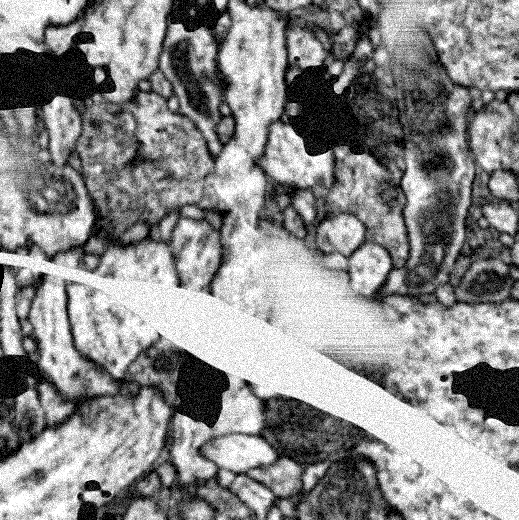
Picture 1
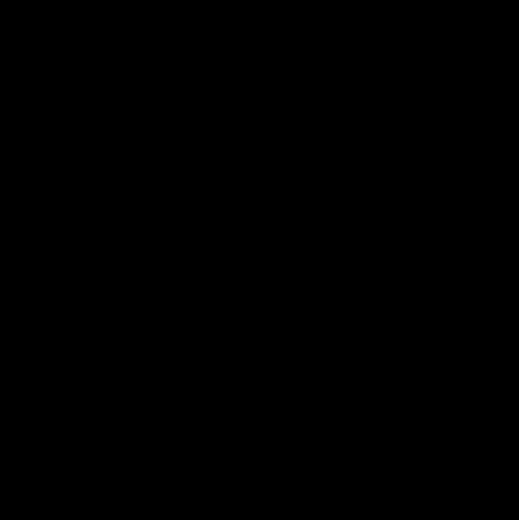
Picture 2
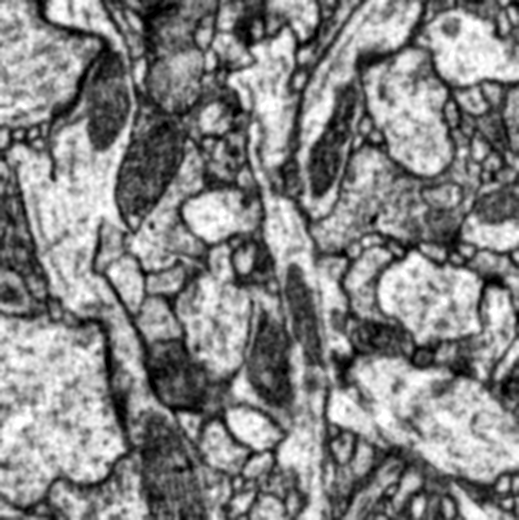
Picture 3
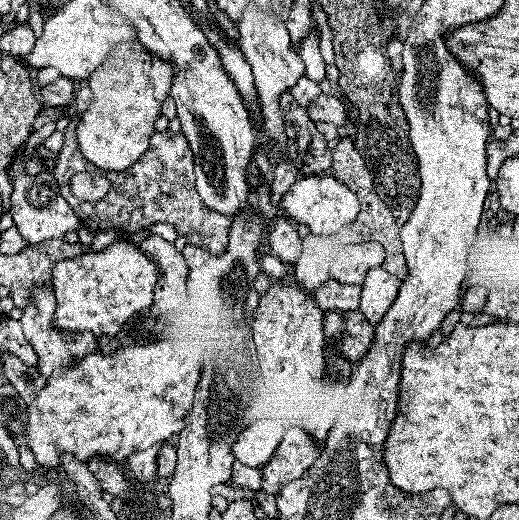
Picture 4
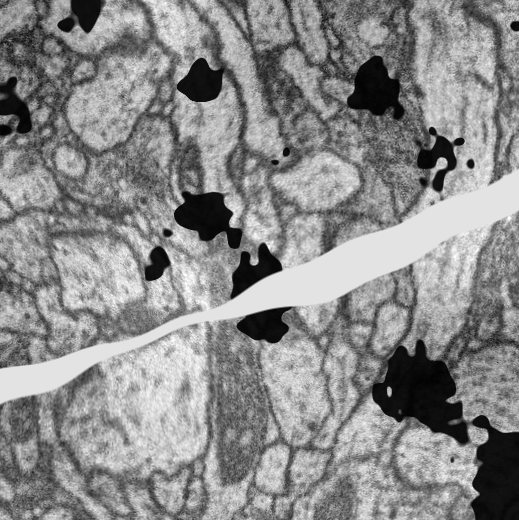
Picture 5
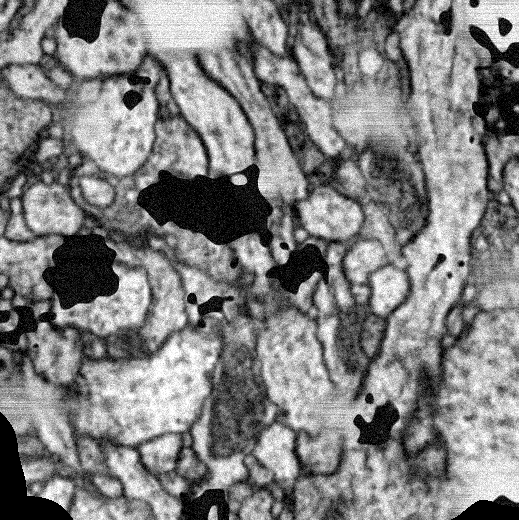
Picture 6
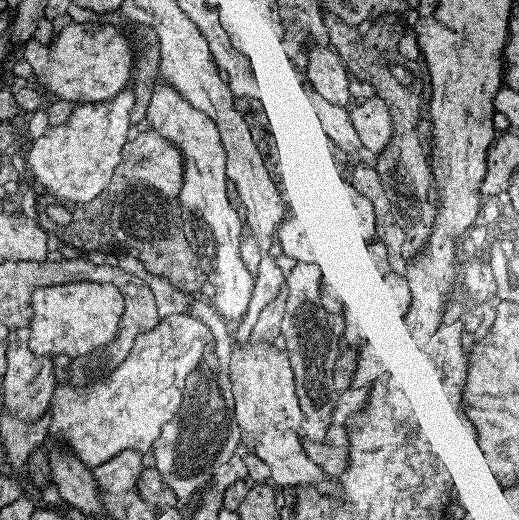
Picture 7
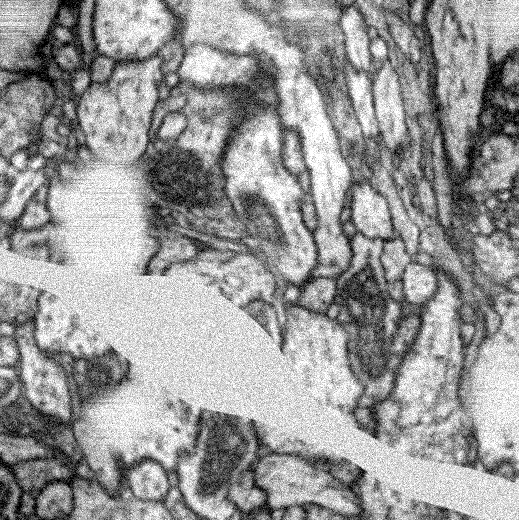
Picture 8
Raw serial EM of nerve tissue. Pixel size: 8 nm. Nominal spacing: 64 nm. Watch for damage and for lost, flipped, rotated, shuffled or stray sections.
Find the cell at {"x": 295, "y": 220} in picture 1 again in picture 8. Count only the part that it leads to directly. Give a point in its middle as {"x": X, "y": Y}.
{"x": 310, "y": 215}

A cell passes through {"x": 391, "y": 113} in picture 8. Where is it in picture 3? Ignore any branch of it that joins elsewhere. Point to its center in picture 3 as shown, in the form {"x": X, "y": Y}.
{"x": 214, "y": 119}

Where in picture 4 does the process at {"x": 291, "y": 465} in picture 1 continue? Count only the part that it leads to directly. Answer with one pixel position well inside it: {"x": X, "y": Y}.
{"x": 298, "y": 451}

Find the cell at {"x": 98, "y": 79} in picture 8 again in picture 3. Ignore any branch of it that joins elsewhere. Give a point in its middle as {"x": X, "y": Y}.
{"x": 451, "y": 113}

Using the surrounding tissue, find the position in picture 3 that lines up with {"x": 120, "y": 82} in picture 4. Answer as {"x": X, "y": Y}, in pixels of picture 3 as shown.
{"x": 414, "y": 94}

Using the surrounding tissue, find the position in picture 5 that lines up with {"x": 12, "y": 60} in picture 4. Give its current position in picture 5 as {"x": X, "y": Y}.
{"x": 11, "y": 31}

